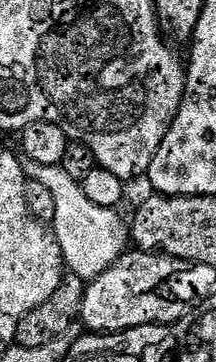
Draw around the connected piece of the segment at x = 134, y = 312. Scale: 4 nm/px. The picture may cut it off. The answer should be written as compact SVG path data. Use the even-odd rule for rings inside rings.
M146 249L128 250L105 273L86 284L83 292L81 323L91 333L122 333L134 327L170 325L179 319L179 305L151 299L151 289L175 269L186 265L184 259L172 259L170 255L152 253ZM131 251L131 252L130 252ZM151 295L151 297L149 297Z

